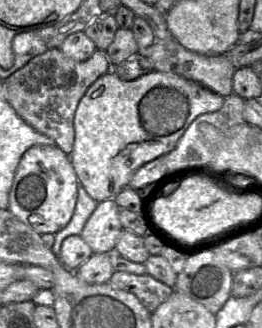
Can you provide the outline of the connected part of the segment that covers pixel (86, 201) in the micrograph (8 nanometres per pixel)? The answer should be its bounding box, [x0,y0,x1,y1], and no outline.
[51,181,98,256]

